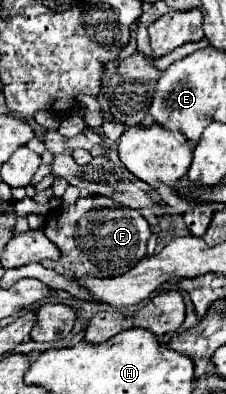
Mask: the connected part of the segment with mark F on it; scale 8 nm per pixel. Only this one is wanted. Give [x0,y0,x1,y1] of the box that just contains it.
[42,197,150,279]

